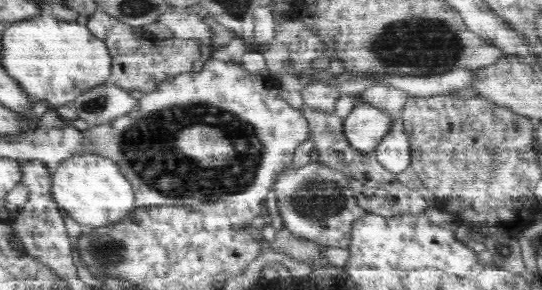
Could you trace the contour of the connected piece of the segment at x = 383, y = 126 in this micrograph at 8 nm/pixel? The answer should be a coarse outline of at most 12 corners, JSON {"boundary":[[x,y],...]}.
{"boundary":[[358,102],[343,119],[357,151],[374,151],[395,117]]}

